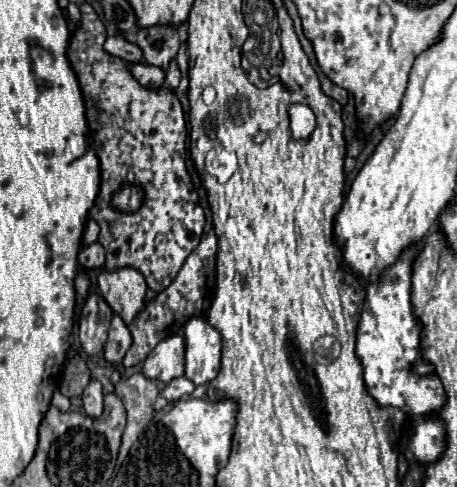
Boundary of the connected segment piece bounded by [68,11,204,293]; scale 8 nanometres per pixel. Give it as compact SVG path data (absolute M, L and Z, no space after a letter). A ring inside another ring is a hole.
M92 11L90 15L86 15L86 19L80 21L68 47L70 65L84 93L86 121L92 137L92 149L98 155L100 173L102 173L100 193L94 209L90 211L90 219L94 219L100 225L98 241L106 249L104 269L118 271L124 267L132 267L144 275L146 285L152 291L162 293L176 279L180 267L200 243L202 229L204 229L204 211L198 205L198 191L194 189L192 179L186 171L186 139L188 139L186 121L178 97L168 87L158 91L144 89L132 77L126 61L120 61L118 57L112 57L104 51L104 41L106 41L106 29L98 19L98 15ZM120 181L136 181L138 185L144 185L146 191L144 209L140 209L140 213L132 213L132 217L124 217L124 213L116 213L110 207L98 207L98 201L112 199L112 193L120 187Z

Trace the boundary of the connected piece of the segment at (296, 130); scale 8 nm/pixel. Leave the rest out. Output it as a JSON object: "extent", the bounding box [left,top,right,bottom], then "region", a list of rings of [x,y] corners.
{"extent":[288,105,314,139],"region":[[[290,105],[288,115],[294,139],[306,139],[314,131],[314,113],[308,105]]]}

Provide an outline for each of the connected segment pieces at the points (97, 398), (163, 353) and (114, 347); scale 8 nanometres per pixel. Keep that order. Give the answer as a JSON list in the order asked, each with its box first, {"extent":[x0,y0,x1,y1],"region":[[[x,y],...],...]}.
[{"extent":[82,379,104,417],"region":[[[92,379],[92,381],[88,383],[88,387],[84,389],[84,393],[82,393],[84,411],[86,411],[90,417],[100,417],[100,413],[102,413],[102,397],[104,397],[104,393],[102,393],[100,381]]]},{"extent":[142,335,184,383],"region":[[[172,335],[160,345],[154,347],[154,351],[146,357],[142,373],[146,379],[170,383],[176,377],[184,375],[184,339],[178,335]]]},{"extent":[104,315,132,367],"region":[[[114,315],[110,331],[108,331],[108,341],[106,341],[106,347],[104,347],[106,361],[114,367],[120,365],[126,351],[130,349],[130,345],[132,345],[132,337],[130,337],[128,327],[124,325],[124,321],[118,315]]]}]

